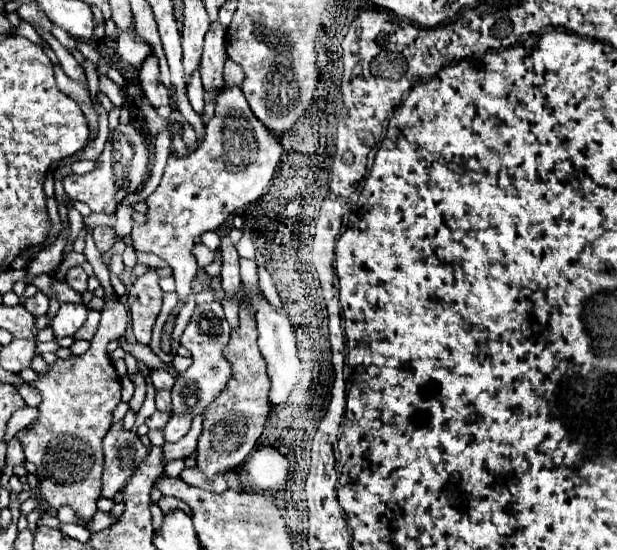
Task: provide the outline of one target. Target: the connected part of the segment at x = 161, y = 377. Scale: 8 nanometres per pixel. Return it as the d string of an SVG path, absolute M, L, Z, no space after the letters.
M152 368L152 370L148 372L148 376L150 376L150 380L152 380L152 384L154 384L156 390L162 390L162 388L172 390L172 386L174 386L174 376L172 376L168 370Z

